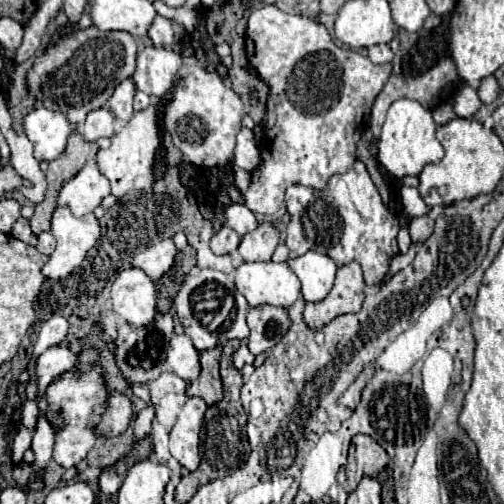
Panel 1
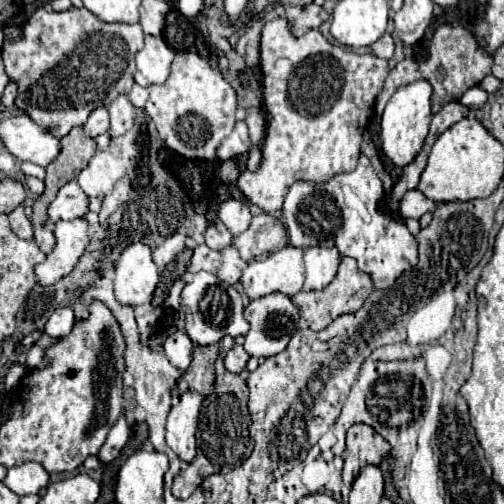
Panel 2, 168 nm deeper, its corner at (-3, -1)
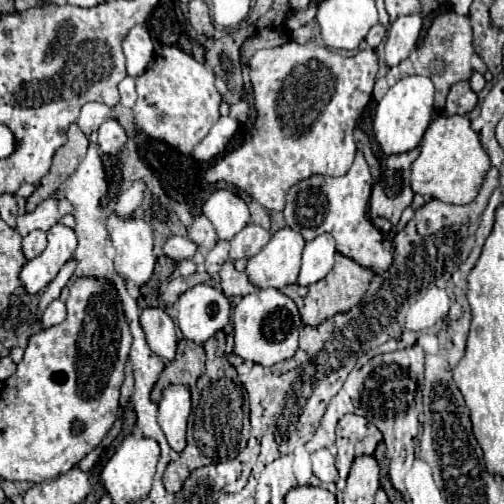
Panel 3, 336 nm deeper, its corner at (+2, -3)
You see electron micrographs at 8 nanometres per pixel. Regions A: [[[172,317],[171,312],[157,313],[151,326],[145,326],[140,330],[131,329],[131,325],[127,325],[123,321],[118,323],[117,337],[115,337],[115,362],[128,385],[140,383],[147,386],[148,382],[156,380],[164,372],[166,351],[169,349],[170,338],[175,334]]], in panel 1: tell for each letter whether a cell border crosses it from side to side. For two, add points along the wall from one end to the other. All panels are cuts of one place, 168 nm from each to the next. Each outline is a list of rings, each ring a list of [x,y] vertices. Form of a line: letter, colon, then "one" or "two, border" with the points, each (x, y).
A: one

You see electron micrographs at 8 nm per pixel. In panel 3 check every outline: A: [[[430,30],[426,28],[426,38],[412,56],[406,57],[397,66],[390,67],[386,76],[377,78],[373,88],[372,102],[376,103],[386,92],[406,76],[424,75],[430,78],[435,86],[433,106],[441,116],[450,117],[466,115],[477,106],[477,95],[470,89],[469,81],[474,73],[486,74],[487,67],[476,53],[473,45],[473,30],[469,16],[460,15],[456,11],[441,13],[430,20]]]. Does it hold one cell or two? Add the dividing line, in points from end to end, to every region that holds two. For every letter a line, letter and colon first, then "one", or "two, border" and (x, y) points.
A: two, border (468, 82), (456, 82), (449, 89), (444, 106), (440, 112)

